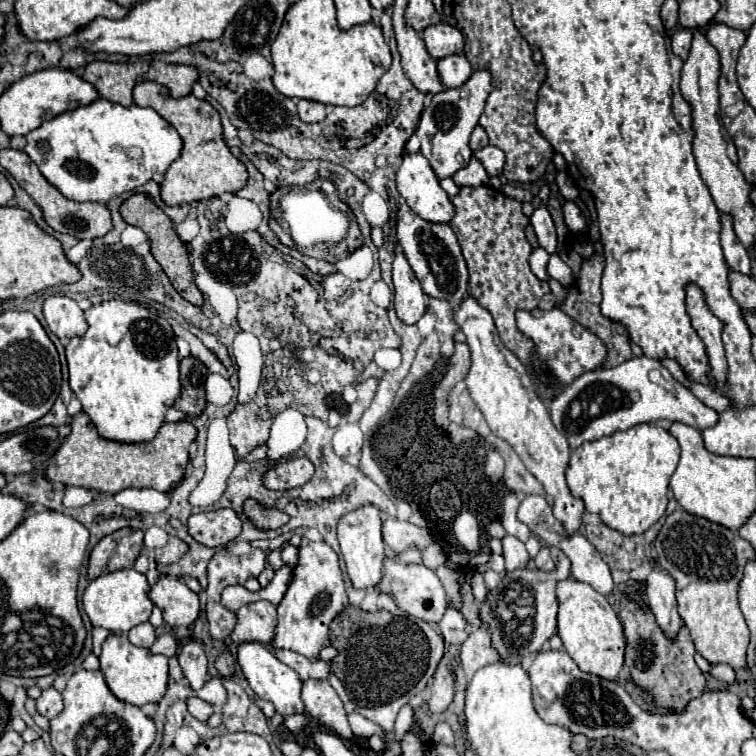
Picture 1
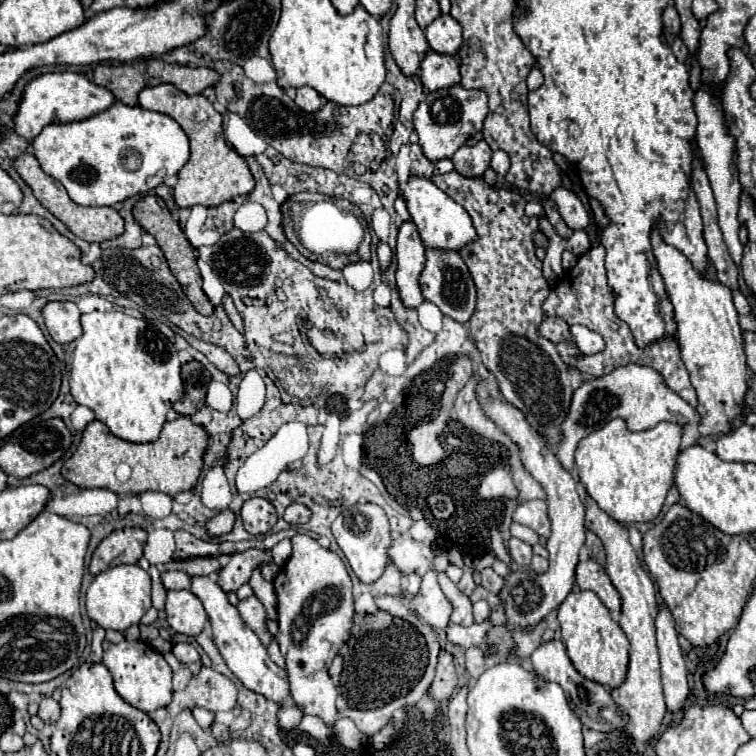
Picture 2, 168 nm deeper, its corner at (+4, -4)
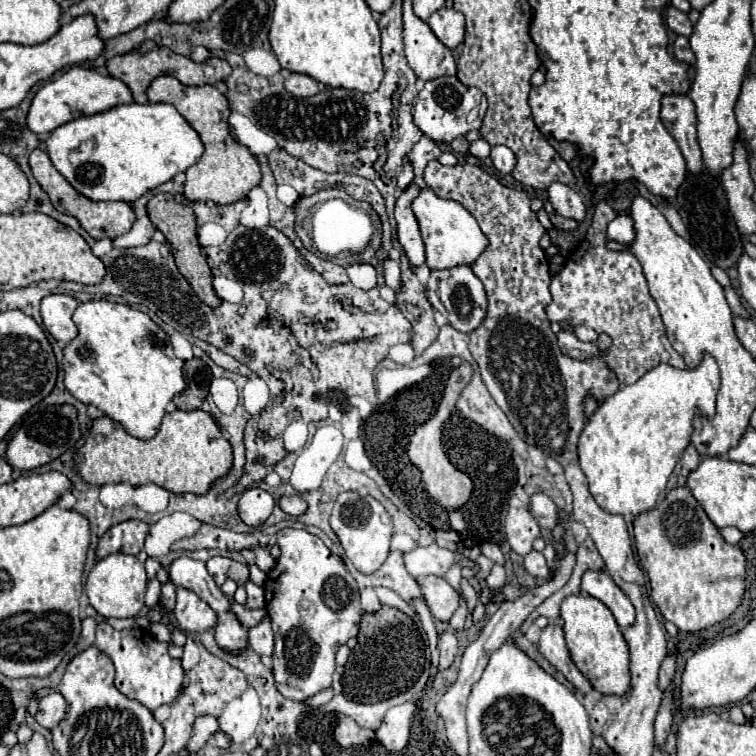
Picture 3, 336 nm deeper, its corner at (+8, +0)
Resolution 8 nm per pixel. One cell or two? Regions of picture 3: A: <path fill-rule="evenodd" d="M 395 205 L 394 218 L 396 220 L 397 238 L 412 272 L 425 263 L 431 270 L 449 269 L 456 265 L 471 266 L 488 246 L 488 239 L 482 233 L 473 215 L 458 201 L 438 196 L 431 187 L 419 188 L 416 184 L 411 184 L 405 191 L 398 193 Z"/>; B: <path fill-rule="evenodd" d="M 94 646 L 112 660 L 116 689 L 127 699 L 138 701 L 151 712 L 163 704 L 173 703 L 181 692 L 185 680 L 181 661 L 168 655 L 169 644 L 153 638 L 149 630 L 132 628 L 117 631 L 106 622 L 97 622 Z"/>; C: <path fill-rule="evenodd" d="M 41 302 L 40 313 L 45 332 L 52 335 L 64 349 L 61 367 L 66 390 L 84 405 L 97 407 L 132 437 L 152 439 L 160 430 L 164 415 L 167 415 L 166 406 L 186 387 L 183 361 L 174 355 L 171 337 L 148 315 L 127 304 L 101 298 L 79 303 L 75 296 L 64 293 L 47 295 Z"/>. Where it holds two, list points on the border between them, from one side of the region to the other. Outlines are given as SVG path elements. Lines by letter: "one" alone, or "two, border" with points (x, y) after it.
A: two, border (419, 188), (411, 201), (410, 208), (417, 221), (426, 262)
B: one
C: two, border (79, 303), (72, 314), (77, 332), (73, 338), (62, 345)

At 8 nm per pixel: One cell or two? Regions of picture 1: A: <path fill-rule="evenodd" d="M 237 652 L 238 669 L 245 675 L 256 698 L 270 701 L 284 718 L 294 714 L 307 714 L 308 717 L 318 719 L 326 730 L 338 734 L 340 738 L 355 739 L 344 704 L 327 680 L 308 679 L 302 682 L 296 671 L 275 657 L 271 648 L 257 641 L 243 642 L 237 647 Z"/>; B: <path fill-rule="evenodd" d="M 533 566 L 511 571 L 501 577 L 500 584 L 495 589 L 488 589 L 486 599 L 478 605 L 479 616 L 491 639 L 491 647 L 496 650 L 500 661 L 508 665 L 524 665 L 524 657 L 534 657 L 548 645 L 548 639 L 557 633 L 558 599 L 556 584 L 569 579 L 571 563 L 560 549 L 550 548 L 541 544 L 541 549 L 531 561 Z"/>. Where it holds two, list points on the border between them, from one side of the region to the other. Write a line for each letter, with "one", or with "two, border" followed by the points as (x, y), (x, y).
A: two, border (303, 682), (300, 698), (307, 713)
B: two, border (551, 548), (550, 556), (555, 563), (551, 570), (541, 570), (532, 566)

